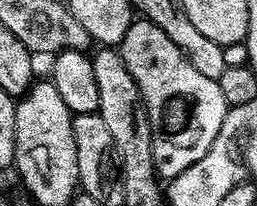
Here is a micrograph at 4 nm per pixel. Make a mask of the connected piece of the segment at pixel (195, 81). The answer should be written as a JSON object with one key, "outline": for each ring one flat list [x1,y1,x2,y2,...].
{"outline":[[134,21,118,47,120,58,134,77,148,114,152,134,152,161,161,180,176,179,194,161,206,157,218,129,228,112,219,82,202,77,198,69,180,52,178,45,147,21]]}

